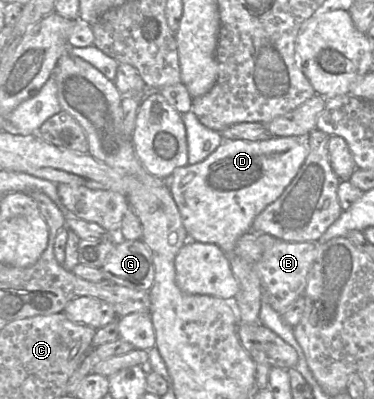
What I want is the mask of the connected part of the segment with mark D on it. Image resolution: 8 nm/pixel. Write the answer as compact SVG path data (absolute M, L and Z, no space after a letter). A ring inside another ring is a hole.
M280 136L260 141L224 140L206 159L177 168L168 178L170 192L187 234L196 242L217 245L230 261L239 284L233 301L239 323L260 323L262 287L255 271L255 262L248 262L235 253L236 242L240 236L252 230L256 216L281 196L307 155L307 144L300 137Z

